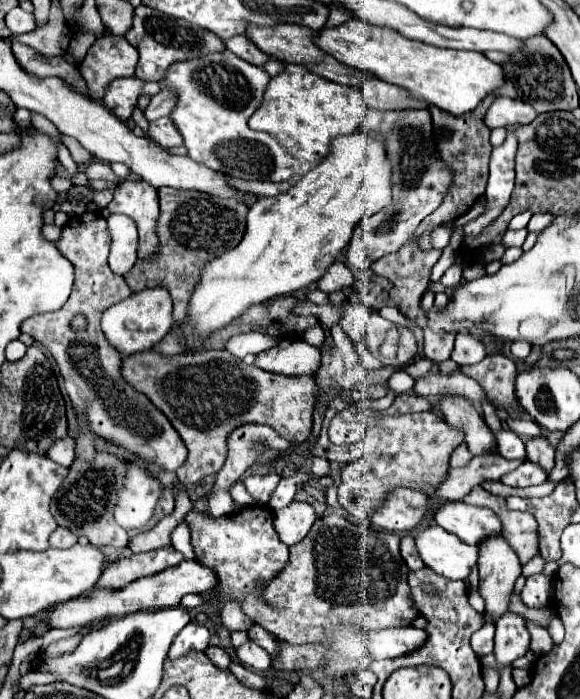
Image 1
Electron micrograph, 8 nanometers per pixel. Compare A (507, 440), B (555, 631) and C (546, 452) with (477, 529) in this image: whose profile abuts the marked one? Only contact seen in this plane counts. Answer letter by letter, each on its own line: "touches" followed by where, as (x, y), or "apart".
A: apart
B: apart
C: apart

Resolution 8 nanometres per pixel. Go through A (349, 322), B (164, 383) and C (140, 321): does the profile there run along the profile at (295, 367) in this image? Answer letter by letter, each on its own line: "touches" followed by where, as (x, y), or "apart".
A: apart
B: touches (280, 373)
C: apart

